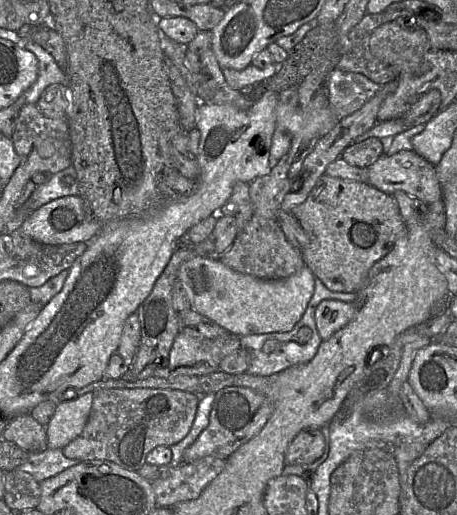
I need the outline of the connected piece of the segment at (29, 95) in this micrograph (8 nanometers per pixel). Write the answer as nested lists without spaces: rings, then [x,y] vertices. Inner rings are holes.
[[[23,39],[23,46],[32,52],[38,60],[38,75],[35,82],[24,91],[17,102],[18,108],[25,104],[37,104],[43,91],[51,84],[66,83],[66,73],[54,57],[38,44]]]

